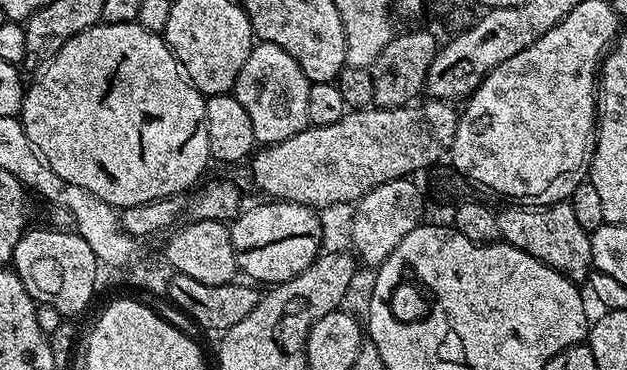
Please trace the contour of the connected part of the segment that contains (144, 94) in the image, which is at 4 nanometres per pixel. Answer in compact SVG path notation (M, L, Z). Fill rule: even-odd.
M99 22L93 24L91 28L85 28L83 32L77 32L67 44L57 49L54 55L49 57L46 66L47 68L39 74L38 81L31 88L29 85L25 89L20 119L28 138L32 138L36 150L40 150L40 154L44 154L48 166L52 166L52 170L56 170L56 174L60 174L60 178L64 178L64 182L68 182L72 186L84 186L84 190L96 194L96 198L108 202L119 210L128 206L140 206L144 202L152 202L156 198L185 193L185 188L193 189L199 183L197 180L201 178L206 163L211 163L212 160L208 146L206 97L186 79L177 58L159 33L144 30L136 22L133 24Z

